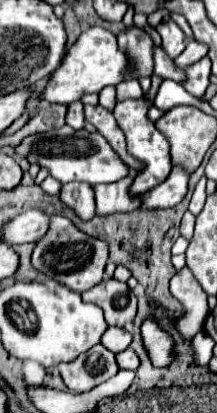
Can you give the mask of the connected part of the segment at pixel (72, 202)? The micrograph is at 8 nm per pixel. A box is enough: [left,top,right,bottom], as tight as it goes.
[59,183,95,221]

